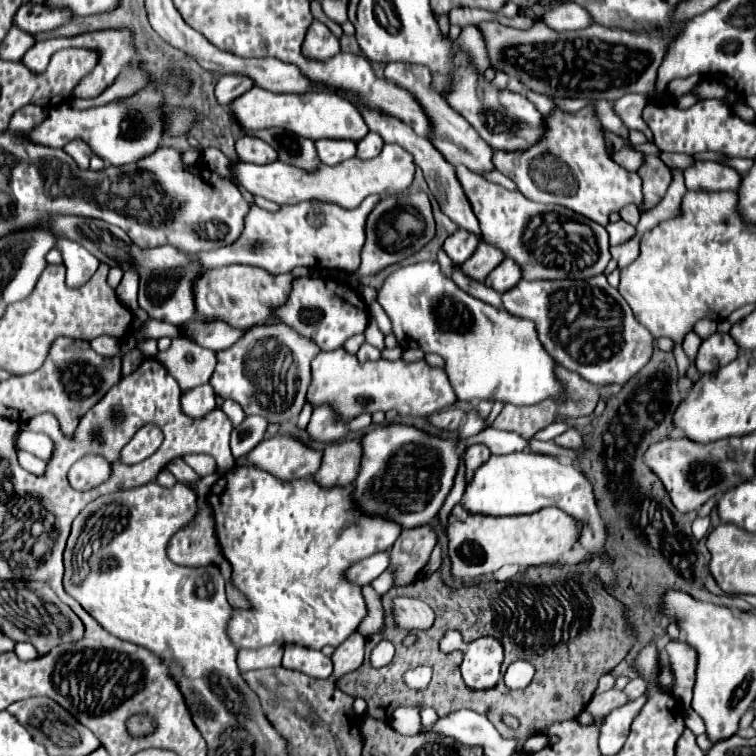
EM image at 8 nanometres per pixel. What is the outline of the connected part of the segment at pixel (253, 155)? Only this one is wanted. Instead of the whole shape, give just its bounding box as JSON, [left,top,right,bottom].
[236,136,278,164]

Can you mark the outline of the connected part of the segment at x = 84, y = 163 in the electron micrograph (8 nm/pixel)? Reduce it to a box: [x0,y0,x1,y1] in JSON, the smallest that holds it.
[64,140,92,170]

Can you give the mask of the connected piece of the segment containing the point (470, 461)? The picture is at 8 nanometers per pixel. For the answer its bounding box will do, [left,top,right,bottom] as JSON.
[466,444,490,480]

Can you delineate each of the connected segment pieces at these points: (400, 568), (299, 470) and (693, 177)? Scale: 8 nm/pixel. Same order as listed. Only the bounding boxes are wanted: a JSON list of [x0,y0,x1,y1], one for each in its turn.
[[388,524,436,588],[246,436,322,480],[684,160,742,190]]

